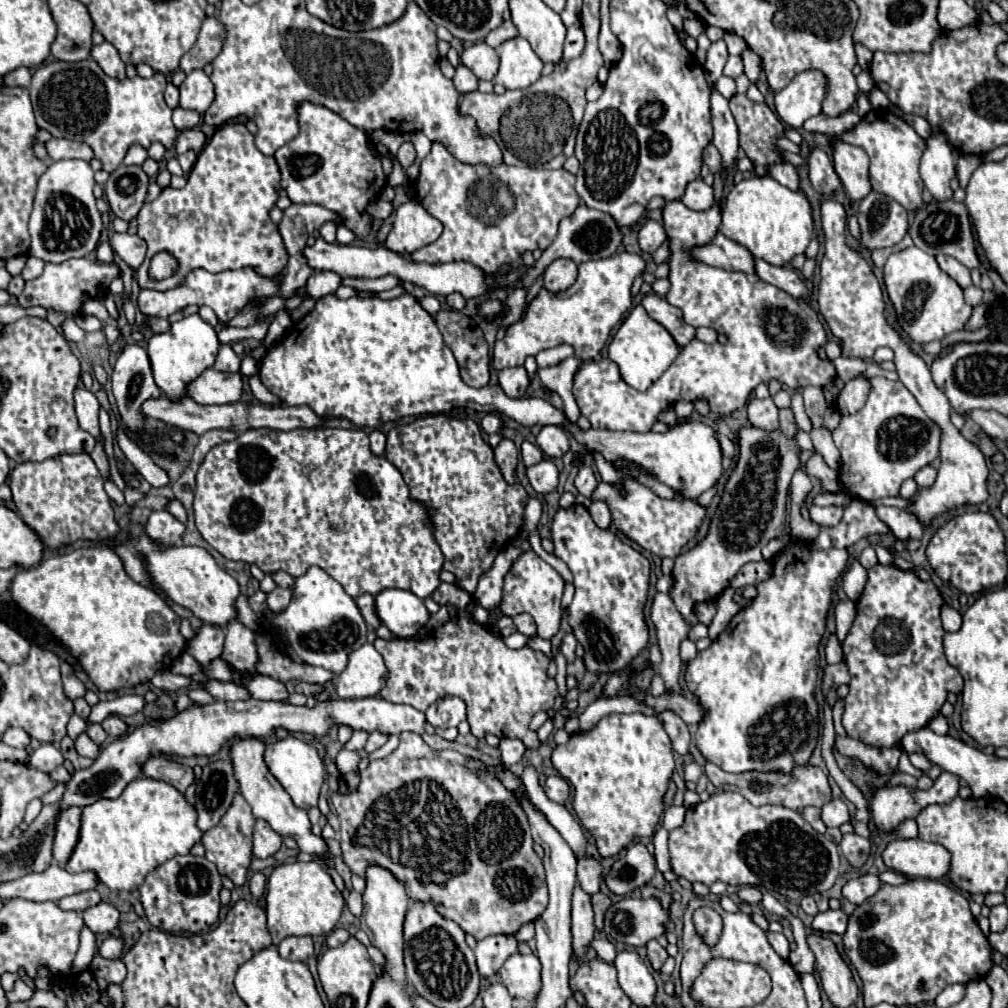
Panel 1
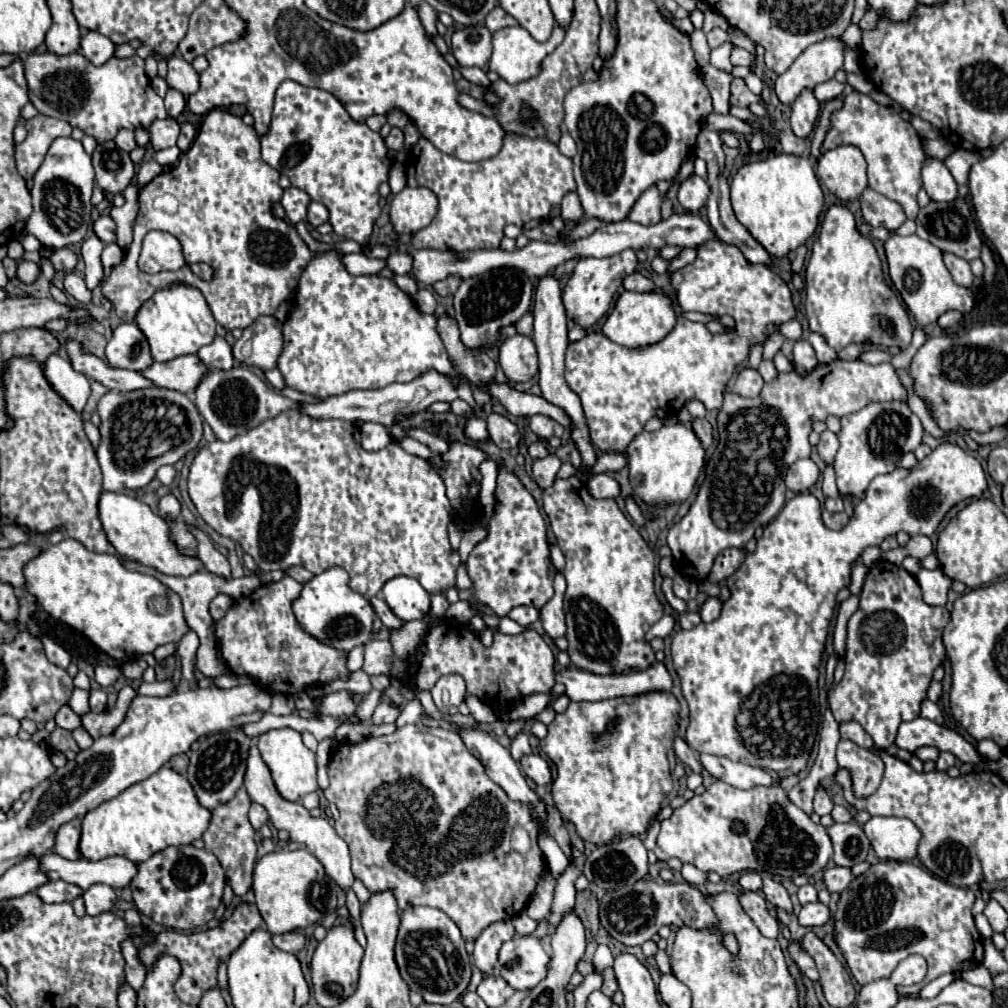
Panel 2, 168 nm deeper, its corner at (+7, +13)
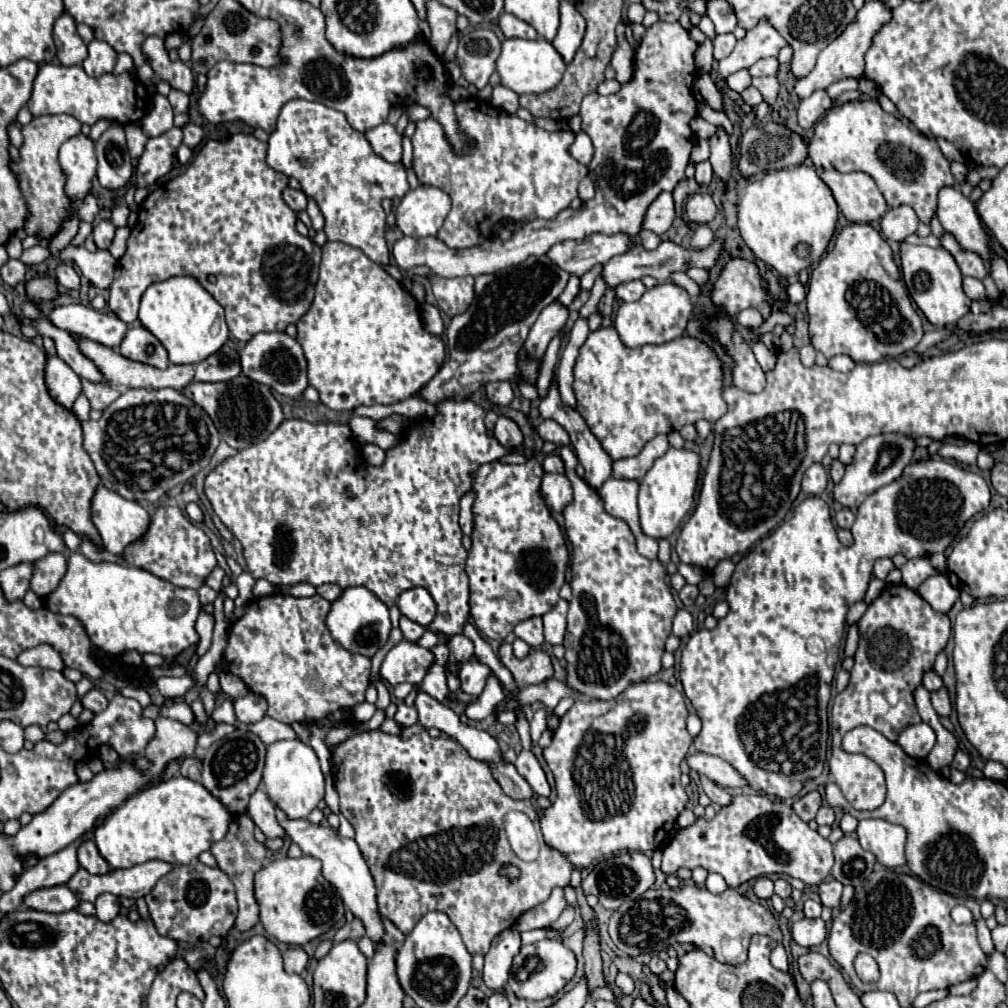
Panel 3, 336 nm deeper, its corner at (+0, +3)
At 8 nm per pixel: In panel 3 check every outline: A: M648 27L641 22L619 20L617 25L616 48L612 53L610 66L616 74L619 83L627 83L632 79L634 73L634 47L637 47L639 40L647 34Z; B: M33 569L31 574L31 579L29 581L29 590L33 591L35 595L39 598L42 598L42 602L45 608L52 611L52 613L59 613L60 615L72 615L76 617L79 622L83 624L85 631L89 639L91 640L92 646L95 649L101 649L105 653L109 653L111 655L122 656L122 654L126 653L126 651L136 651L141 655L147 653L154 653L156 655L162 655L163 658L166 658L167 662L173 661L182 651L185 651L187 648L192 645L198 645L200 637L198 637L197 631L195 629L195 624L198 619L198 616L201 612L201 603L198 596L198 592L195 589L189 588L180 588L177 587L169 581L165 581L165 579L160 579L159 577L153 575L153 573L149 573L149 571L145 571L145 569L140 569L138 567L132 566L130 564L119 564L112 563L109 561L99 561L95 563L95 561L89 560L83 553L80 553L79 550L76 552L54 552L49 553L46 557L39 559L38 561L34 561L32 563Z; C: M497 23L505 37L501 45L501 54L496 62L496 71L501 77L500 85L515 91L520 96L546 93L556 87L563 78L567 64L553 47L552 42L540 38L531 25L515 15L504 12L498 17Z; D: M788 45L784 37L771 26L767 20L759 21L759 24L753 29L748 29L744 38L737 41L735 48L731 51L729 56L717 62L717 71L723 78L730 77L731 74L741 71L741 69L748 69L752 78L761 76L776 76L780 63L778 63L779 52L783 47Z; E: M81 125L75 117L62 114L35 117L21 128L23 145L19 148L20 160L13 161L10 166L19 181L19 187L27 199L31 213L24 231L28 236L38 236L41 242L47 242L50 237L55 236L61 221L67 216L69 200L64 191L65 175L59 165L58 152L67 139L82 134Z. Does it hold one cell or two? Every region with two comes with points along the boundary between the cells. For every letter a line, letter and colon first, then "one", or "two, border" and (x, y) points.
A: two, border (629, 21), (625, 29), (625, 38), (633, 48)
B: two, border (67, 553), (66, 570), (63, 576), (56, 586), (42, 598)
C: two, border (505, 38), (522, 37), (539, 38)
D: two, border (776, 57), (759, 58), (747, 68)
E: one

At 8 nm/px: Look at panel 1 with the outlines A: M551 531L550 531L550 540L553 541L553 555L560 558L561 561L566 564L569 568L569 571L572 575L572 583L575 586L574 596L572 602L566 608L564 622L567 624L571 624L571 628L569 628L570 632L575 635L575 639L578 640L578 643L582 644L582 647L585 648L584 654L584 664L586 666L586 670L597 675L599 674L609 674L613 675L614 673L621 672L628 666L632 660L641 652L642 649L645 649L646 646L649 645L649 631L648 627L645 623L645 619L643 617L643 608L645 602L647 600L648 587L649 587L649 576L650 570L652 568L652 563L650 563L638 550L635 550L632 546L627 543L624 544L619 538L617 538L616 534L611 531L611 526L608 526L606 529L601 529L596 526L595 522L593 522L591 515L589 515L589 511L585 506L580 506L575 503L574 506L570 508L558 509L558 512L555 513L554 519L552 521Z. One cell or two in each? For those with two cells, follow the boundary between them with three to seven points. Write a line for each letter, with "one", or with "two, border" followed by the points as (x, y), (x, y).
A: one

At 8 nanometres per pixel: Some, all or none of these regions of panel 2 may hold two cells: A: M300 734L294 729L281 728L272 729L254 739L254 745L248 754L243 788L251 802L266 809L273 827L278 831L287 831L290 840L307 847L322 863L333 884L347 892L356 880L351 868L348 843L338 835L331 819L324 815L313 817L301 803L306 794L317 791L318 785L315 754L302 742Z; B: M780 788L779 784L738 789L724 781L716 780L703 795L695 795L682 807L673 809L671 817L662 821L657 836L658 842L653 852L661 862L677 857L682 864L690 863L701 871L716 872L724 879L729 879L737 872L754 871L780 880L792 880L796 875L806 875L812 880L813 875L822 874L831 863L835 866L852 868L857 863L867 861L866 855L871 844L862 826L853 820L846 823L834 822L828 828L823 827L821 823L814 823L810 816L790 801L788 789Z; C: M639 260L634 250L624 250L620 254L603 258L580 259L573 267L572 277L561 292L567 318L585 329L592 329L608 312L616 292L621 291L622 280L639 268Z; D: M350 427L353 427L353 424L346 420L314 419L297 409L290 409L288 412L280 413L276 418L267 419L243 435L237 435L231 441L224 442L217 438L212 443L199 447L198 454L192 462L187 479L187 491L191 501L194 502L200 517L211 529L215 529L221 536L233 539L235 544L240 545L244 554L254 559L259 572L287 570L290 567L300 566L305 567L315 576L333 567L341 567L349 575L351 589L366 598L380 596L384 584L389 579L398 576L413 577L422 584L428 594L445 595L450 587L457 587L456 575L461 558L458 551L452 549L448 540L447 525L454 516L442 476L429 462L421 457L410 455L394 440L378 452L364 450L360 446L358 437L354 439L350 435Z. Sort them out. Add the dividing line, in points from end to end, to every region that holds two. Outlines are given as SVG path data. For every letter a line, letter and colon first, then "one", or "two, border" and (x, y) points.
A: two, border (254, 745), (270, 772), (275, 789), (284, 798), (300, 802)
B: two, border (827, 828), (826, 831), (832, 845), (831, 862)
C: one
D: one

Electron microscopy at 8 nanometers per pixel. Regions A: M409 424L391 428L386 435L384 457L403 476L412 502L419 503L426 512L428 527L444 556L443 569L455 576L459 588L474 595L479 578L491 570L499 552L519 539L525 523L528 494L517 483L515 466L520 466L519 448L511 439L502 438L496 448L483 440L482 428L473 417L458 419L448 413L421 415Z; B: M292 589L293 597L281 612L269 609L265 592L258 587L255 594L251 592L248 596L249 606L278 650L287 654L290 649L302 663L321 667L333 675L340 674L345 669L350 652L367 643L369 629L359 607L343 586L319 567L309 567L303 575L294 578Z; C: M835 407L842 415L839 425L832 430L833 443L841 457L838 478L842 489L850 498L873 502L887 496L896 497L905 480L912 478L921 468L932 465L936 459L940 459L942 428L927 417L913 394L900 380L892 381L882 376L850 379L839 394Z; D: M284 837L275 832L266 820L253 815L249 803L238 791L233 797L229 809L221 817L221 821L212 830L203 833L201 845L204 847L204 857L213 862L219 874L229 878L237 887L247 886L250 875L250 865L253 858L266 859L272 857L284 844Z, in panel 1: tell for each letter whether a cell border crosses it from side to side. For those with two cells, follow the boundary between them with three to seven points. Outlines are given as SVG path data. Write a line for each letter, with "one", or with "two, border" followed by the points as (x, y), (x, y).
A: two, border (494, 448), (493, 460), (502, 473), (502, 477), (508, 483), (516, 482)
B: one
C: two, border (868, 379), (868, 392), (862, 406), (852, 413), (842, 415)
D: two, border (258, 819), (254, 823), (251, 838), (252, 858)

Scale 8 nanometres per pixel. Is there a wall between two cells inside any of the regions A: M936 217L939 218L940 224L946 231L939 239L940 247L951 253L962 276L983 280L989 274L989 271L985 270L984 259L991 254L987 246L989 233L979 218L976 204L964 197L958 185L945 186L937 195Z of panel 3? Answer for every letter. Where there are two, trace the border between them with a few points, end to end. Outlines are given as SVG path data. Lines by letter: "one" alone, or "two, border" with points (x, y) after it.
A: two, border (946, 232), (948, 231), (962, 246), (976, 252), (983, 259)

